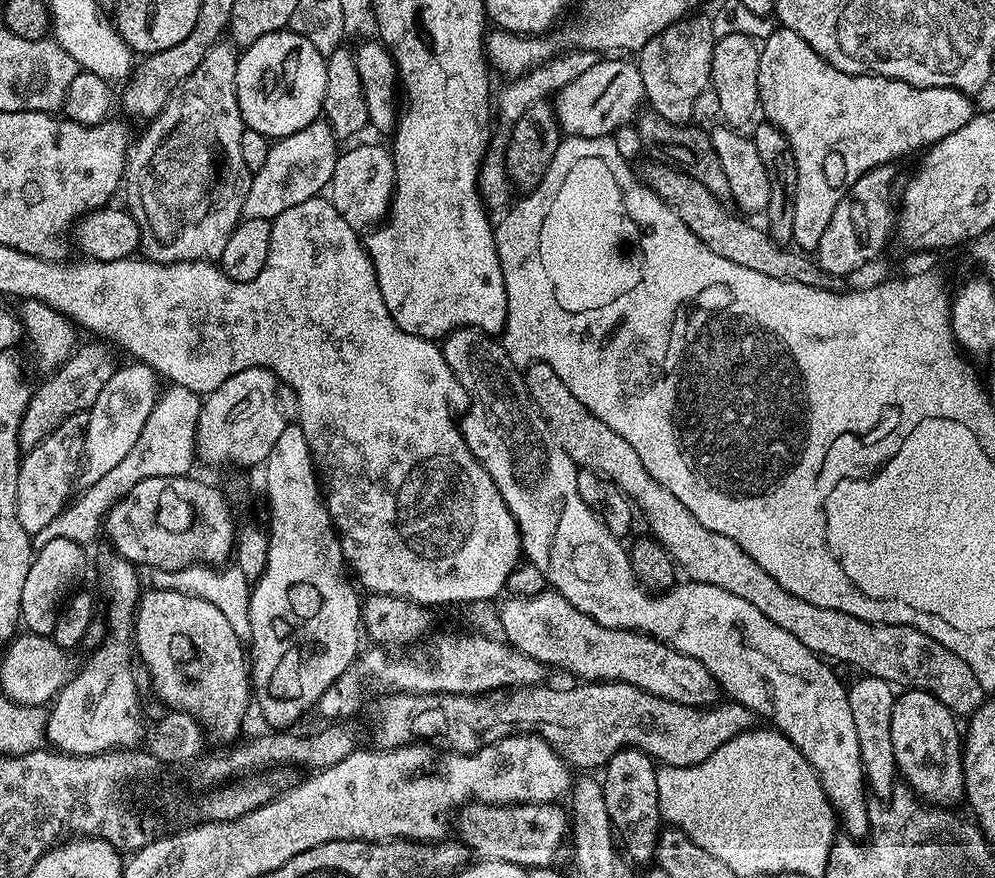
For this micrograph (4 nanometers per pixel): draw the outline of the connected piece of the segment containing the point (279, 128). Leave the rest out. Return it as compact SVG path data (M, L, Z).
M281 30L266 34L264 37L258 38L257 41L253 42L252 45L245 47L243 51L239 53L236 62L236 97L238 98L238 106L240 107L240 117L243 118L247 127L253 128L258 134L269 138L279 138L282 136L288 136L294 134L296 131L302 131L303 128L318 120L321 115L323 98L326 94L326 76L327 66L325 64L326 56L323 52L320 53L321 49L317 44L312 42L310 39L304 37L302 34L291 32L289 30Z

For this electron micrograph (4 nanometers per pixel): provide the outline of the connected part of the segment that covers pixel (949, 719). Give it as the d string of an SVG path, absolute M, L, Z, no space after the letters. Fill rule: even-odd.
M912 688L895 697L891 726L886 736L894 746L899 775L921 801L933 806L942 802L956 806L965 799L962 728L957 723L955 713L932 692Z

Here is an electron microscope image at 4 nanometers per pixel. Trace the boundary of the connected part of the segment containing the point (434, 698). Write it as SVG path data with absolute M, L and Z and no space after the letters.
M576 682L573 688L548 687L517 686L482 696L463 696L449 692L389 691L376 704L376 729L372 732L371 743L383 750L433 740L438 747L445 748L448 754L467 754L507 736L531 734L543 738L577 769L603 769L611 756L624 748L636 748L652 760L670 768L685 768L691 764L700 764L718 746L728 742L739 732L749 731L754 724L753 712L735 702L717 702L711 706L695 708L689 704L667 700L658 694L650 694L633 684L619 682Z

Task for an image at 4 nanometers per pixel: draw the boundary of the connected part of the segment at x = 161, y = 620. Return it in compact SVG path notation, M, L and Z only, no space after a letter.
M156 588L139 597L134 617L134 648L144 659L148 672L153 676L152 688L164 704L185 712L185 717L199 722L224 746L231 745L240 732L240 723L250 708L250 664L246 659L246 648L234 634L230 622L210 602L194 598L173 588Z

